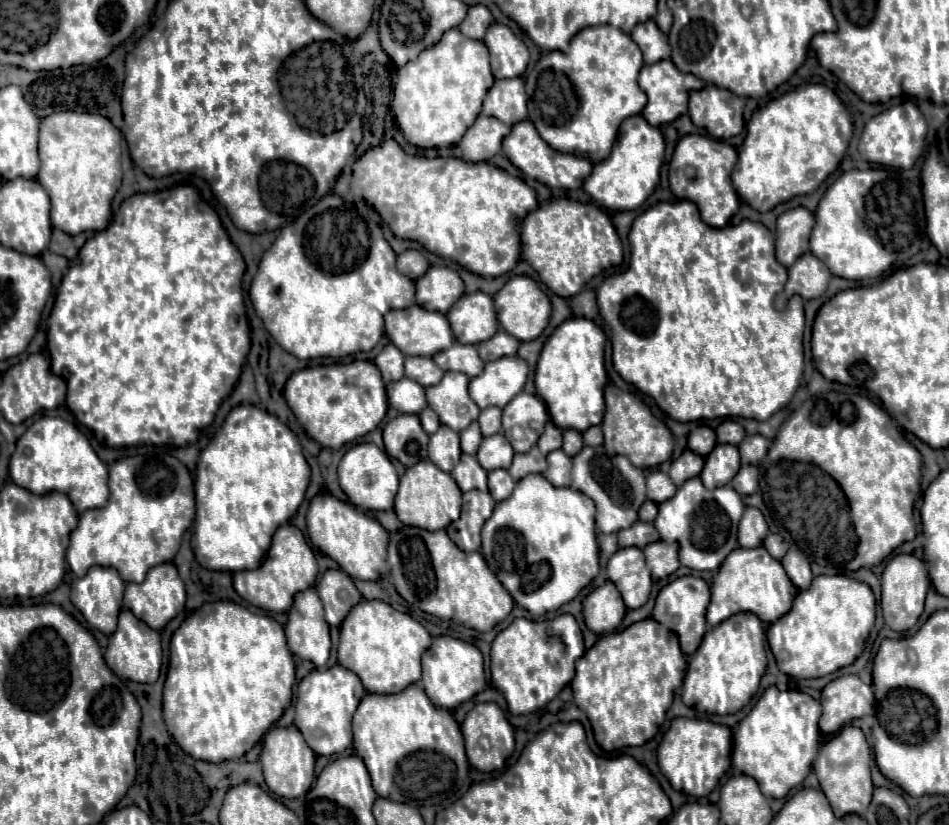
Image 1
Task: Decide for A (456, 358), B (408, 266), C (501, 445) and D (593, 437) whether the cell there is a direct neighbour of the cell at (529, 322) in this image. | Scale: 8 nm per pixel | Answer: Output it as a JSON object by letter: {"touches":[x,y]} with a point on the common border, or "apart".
{"A":"apart","B":"apart","C":"apart","D":"apart"}

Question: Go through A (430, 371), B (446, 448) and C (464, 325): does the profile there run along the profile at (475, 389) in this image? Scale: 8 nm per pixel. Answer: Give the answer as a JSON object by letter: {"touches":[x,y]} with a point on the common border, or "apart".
{"A":"apart","B":"apart","C":"apart"}

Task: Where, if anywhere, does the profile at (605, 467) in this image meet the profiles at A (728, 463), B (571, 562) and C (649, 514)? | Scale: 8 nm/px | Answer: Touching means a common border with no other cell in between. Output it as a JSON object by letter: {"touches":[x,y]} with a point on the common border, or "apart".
{"A":"apart","B":{"touches":[593,504]},"C":{"touches":[640,508]}}

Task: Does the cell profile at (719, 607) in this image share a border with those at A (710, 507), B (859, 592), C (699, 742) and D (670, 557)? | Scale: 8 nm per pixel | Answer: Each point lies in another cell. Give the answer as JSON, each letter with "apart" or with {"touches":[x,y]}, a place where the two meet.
{"A":{"touches":[726,557]},"B":{"touches":[786,612]},"C":"apart","D":"apart"}

